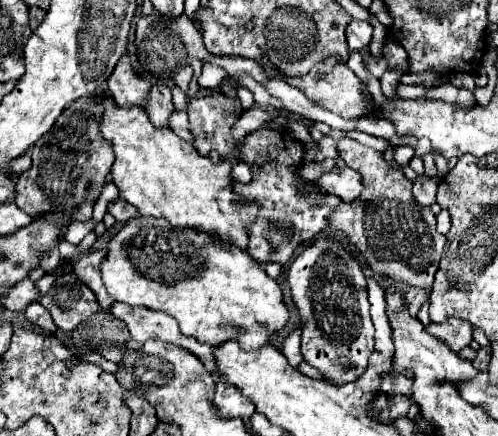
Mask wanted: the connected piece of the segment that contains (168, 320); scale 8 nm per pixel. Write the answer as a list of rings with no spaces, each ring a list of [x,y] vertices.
[[[114,303],[110,313],[126,323],[130,335],[136,341],[144,343],[144,341],[156,337],[156,339],[168,341],[172,345],[184,347],[192,355],[196,355],[212,375],[218,375],[214,349],[204,345],[204,343],[198,343],[192,337],[182,335],[176,319],[172,319],[170,315],[160,313],[160,311],[152,311],[152,309],[146,309],[146,307],[132,307],[132,305],[126,305],[126,303]]]

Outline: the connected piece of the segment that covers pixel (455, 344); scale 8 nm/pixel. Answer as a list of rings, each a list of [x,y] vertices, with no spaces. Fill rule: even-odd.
[[[448,319],[444,323],[430,323],[428,333],[436,335],[436,339],[444,339],[452,351],[464,349],[472,341],[472,325],[462,319]]]

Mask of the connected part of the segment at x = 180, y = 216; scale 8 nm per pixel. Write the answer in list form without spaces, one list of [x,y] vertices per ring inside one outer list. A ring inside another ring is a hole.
[[[106,93],[102,107],[100,135],[112,145],[116,157],[110,169],[110,179],[124,201],[134,205],[142,216],[151,216],[153,212],[156,218],[168,219],[172,227],[202,229],[216,233],[222,241],[230,241],[242,249],[248,247],[248,235],[244,229],[256,219],[260,207],[256,203],[232,203],[236,193],[232,191],[234,179],[228,161],[212,163],[208,157],[198,155],[190,143],[182,141],[168,127],[156,129],[142,109],[122,109]]]

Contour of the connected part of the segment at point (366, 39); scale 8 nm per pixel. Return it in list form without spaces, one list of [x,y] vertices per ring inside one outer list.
[[[354,19],[346,29],[346,39],[350,51],[360,51],[362,47],[368,47],[368,43],[372,41],[372,25],[368,21]]]

